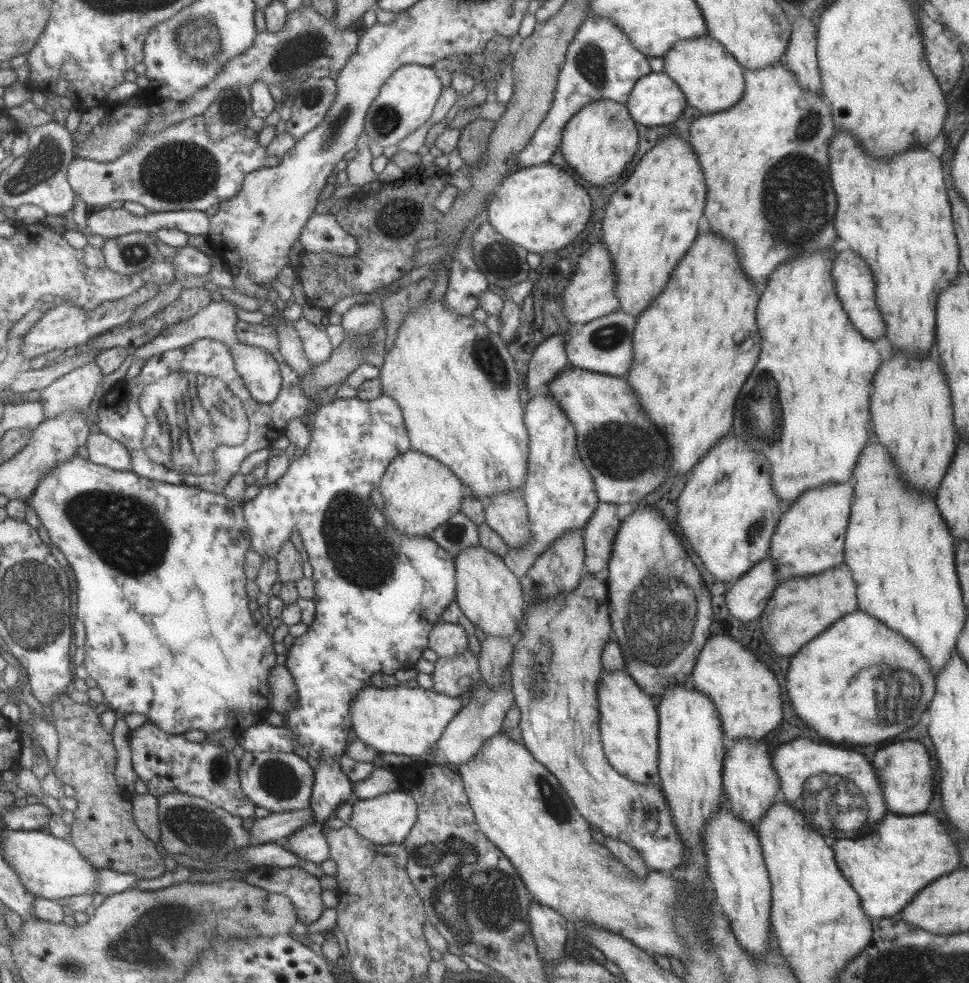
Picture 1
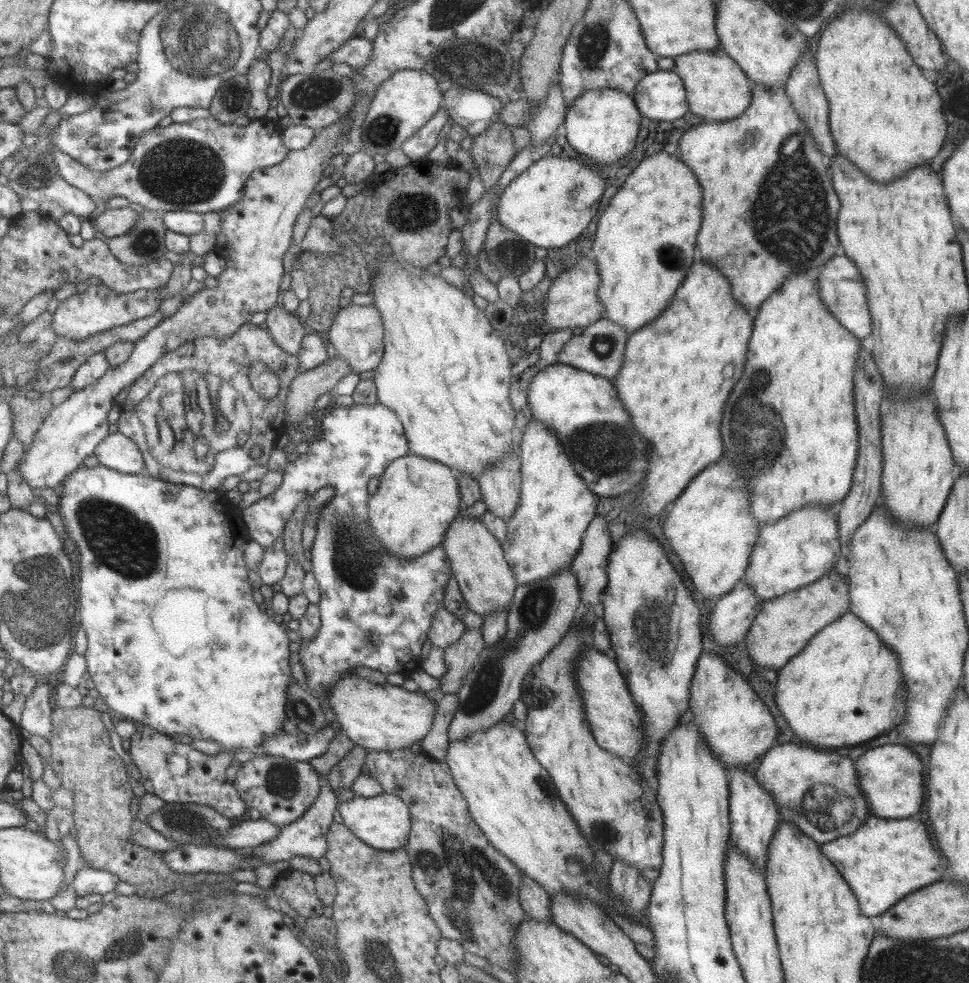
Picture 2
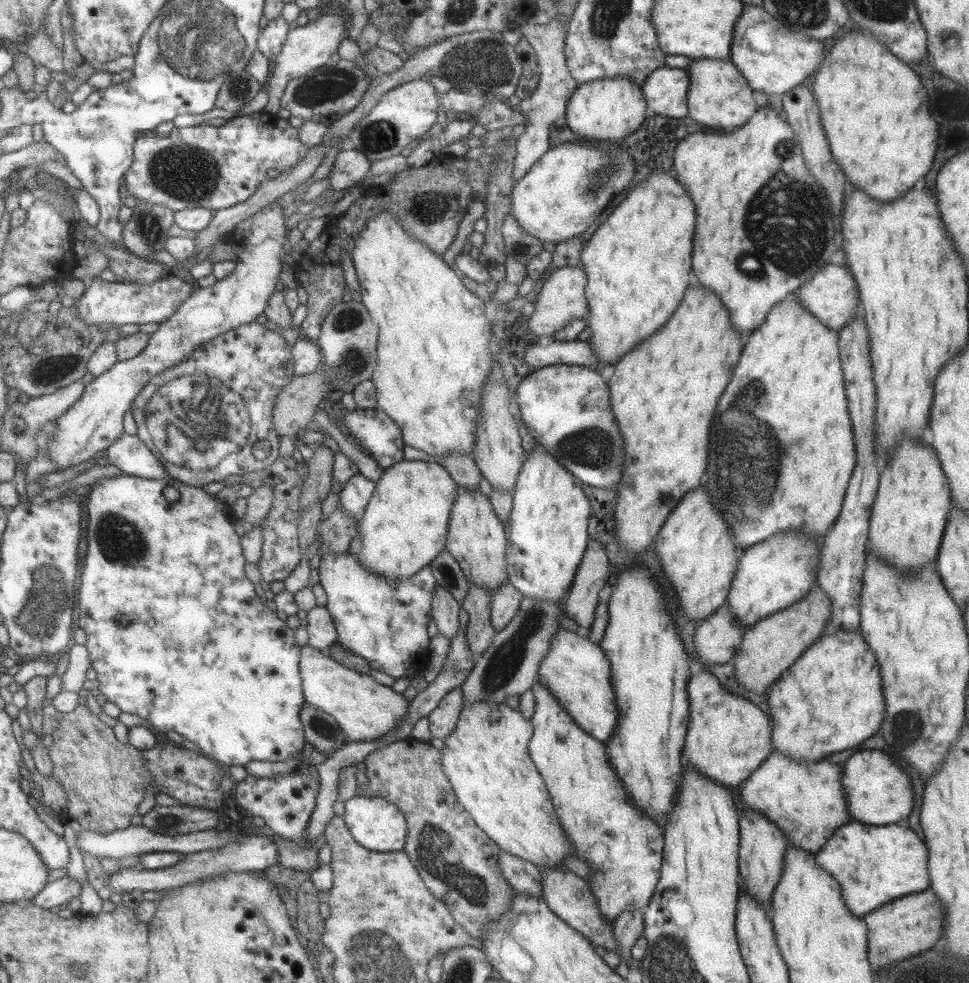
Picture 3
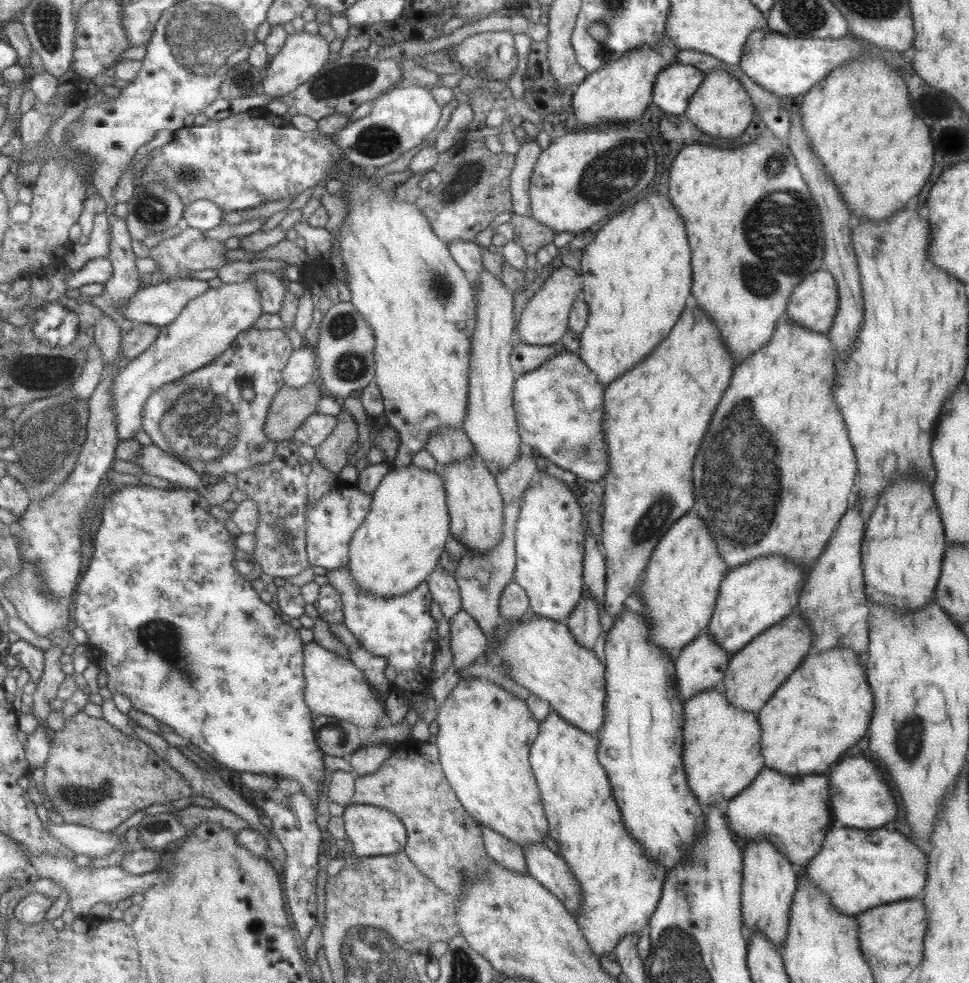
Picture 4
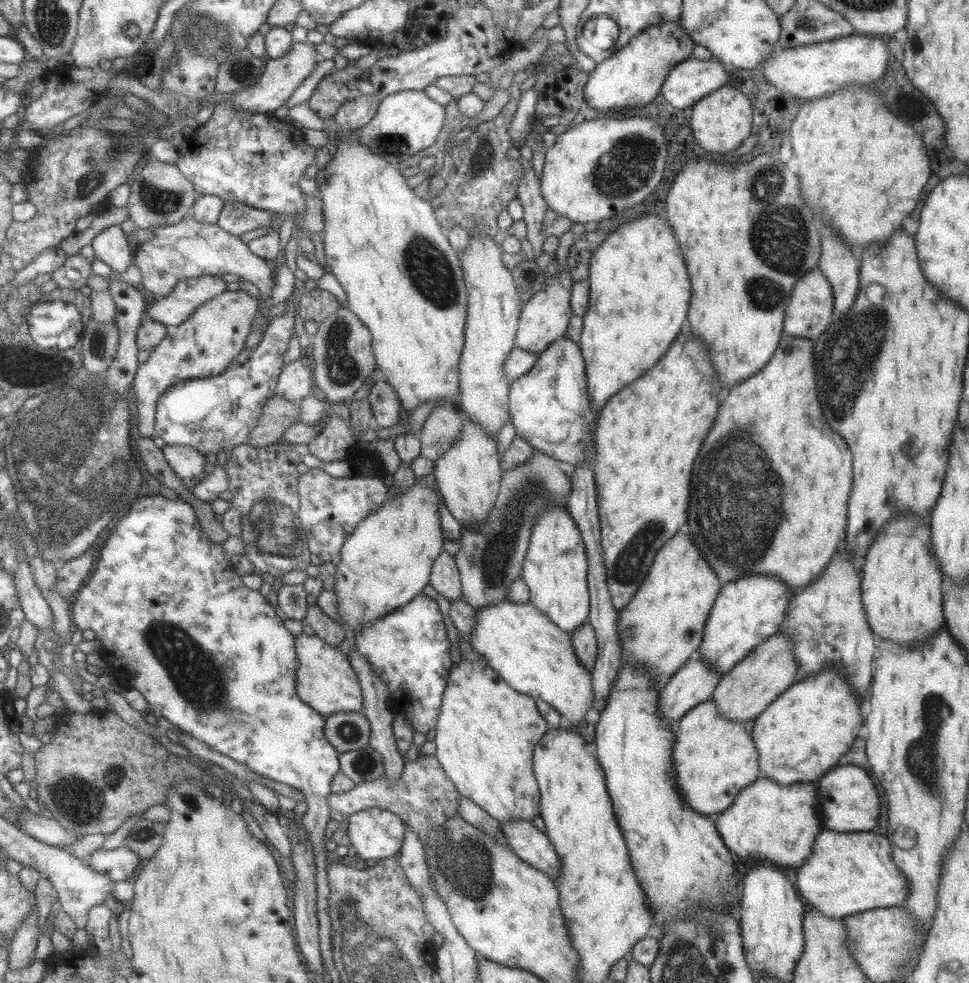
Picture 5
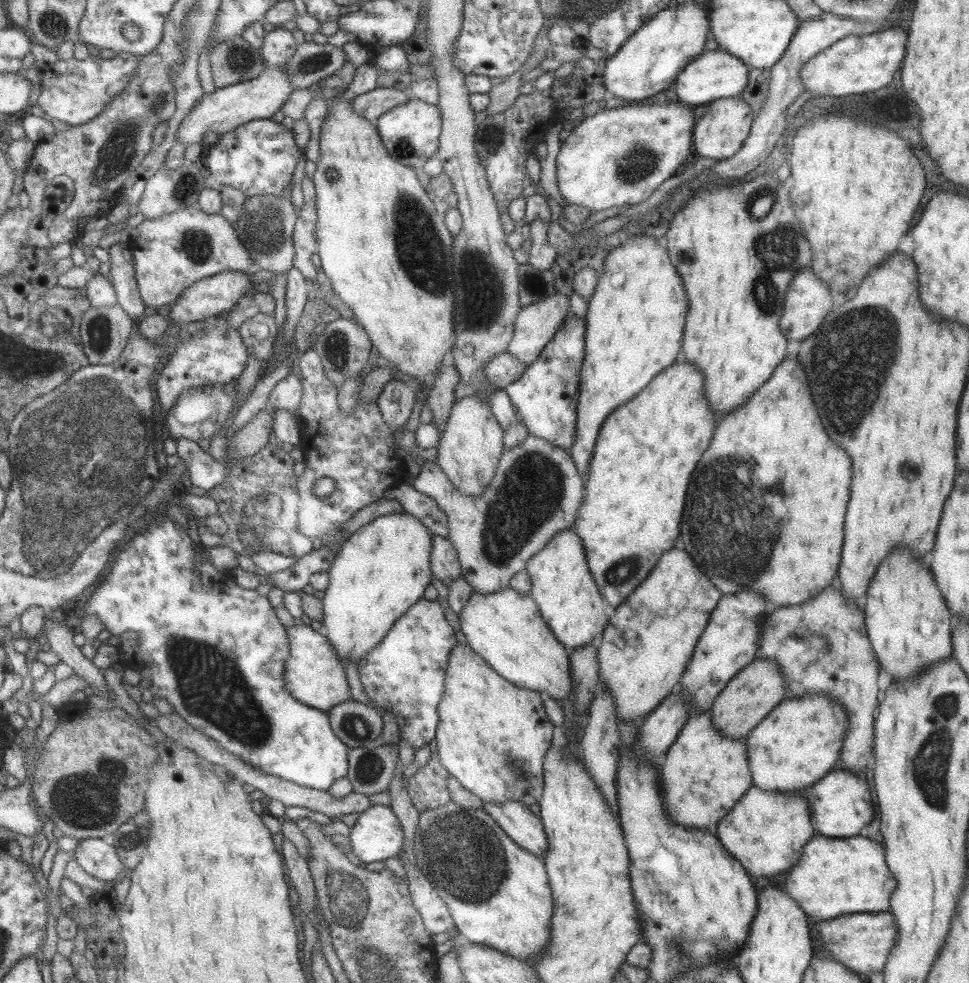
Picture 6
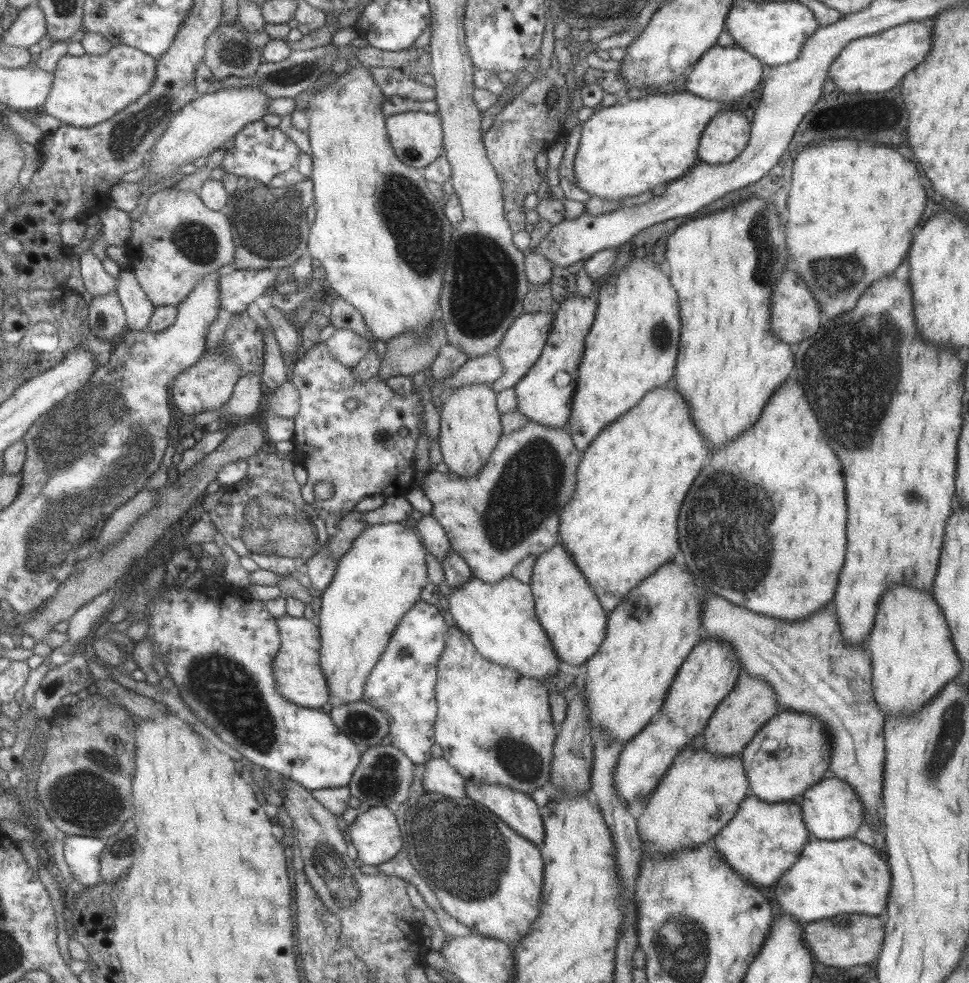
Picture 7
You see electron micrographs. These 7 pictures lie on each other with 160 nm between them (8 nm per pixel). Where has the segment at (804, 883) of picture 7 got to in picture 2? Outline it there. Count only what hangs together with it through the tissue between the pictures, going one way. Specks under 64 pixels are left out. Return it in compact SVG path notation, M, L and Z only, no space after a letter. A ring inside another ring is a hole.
M870 814L867 822L855 832L820 845L823 856L831 861L853 890L861 914L875 916L874 920L906 894L938 881L947 873L944 858L926 822L887 819Z

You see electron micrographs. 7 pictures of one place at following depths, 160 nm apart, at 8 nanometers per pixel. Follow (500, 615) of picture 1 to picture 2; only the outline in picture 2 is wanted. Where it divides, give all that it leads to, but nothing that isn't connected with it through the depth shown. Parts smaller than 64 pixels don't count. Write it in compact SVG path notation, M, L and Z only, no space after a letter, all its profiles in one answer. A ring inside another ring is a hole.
M456 517L451 521L440 542L449 568L457 581L462 598L471 613L485 617L499 611L508 611L514 590L518 587L505 561L502 545L482 525L480 519Z

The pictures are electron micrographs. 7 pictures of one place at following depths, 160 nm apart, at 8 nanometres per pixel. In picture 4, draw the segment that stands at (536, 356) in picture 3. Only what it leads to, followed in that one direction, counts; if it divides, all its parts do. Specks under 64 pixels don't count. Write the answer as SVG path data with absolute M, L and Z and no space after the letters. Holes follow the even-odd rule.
M519 342L514 345L509 356L511 370L513 370L515 376L520 376L530 370L535 370L547 358L555 355L557 350L564 350L561 342L547 346Z

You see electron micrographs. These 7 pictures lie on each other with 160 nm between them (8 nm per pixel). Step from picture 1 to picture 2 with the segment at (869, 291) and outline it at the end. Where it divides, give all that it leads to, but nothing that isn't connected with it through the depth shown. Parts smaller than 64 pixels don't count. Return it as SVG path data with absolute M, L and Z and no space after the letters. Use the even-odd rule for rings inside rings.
M833 255L823 264L815 280L823 304L845 330L860 340L871 335L871 315L866 301L866 288L859 269L850 258Z

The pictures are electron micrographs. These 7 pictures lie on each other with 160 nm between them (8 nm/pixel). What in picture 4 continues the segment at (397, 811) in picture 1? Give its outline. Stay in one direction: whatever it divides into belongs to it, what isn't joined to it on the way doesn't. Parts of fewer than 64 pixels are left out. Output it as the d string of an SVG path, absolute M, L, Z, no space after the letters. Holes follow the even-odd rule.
M357 803L344 806L342 813L346 837L351 842L354 856L370 857L390 855L404 849L407 833L403 823L390 810Z

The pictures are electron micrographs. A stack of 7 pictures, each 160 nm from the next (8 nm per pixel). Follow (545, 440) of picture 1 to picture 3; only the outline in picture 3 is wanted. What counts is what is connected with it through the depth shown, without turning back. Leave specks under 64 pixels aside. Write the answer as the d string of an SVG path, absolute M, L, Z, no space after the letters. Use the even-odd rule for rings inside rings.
M537 444L537 449L526 453L512 492L512 507L508 519L503 522L506 534L506 568L507 582L522 595L531 597L537 602L553 601L563 604L563 596L573 584L575 571L586 550L589 534L589 500L576 478L559 464L545 449Z

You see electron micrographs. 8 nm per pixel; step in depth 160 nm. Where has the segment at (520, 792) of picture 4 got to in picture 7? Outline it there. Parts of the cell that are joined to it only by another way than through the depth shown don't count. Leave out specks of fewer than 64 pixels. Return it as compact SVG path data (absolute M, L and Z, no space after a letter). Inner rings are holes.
M456 626L447 629L445 646L438 660L437 665L438 677L436 678L435 698L436 698L436 719L434 728L434 743L440 746L442 756L453 766L455 772L460 774L464 779L476 784L497 784L499 786L508 786L511 790L522 792L523 794L531 794L535 789L541 788L543 784L549 782L550 762L552 759L552 746L555 742L557 726L552 721L550 715L550 706L548 703L547 688L541 681L535 681L535 678L525 678L521 676L514 668L503 668L498 664L493 664L485 660L472 645L472 642L463 634Z

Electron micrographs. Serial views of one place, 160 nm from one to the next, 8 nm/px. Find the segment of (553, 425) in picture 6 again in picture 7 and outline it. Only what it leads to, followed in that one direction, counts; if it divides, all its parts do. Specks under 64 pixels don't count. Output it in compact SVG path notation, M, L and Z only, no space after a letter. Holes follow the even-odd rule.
M574 292L563 301L559 302L554 307L554 319L548 332L545 344L541 350L541 355L533 363L533 366L520 378L513 386L515 398L517 401L518 410L527 420L531 420L540 424L541 426L547 426L548 428L559 428L566 430L568 426L568 418L571 412L571 401L573 393L576 387L576 378L579 363L583 357L584 352L584 340L591 328L591 323L595 318L596 299L593 294L587 297L579 297ZM555 372L567 372L570 376L570 381L566 386L559 387L555 385L553 381L553 374Z

